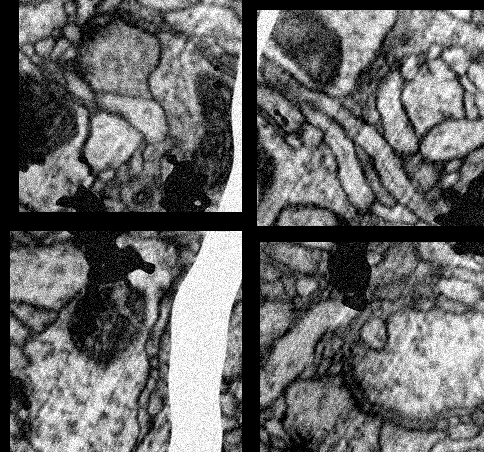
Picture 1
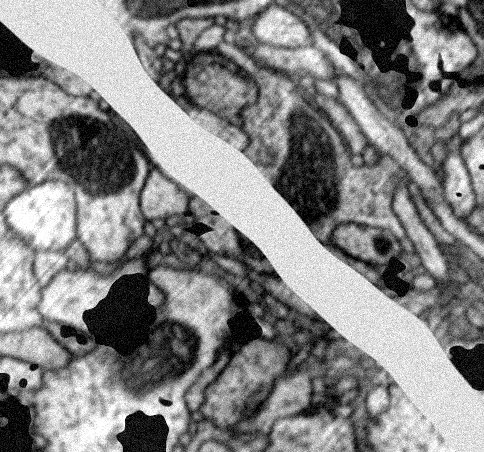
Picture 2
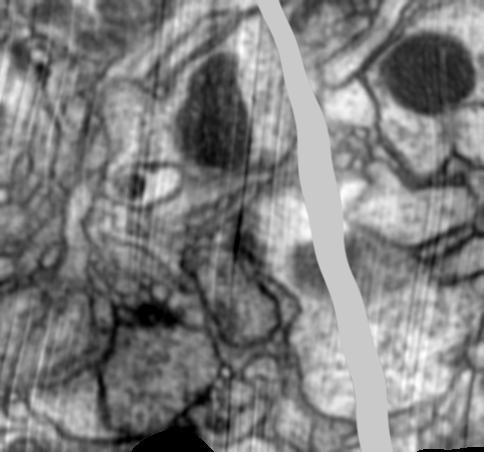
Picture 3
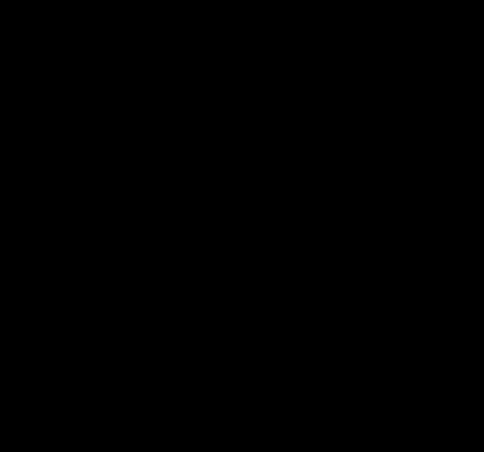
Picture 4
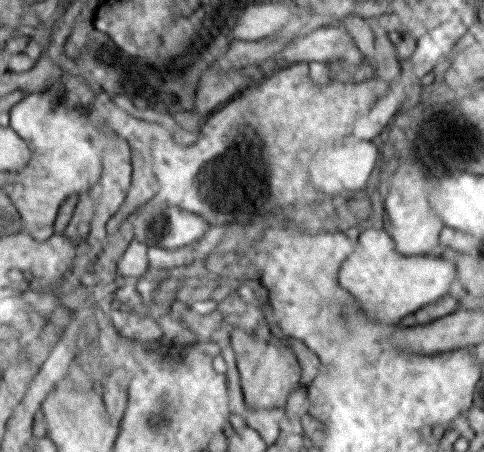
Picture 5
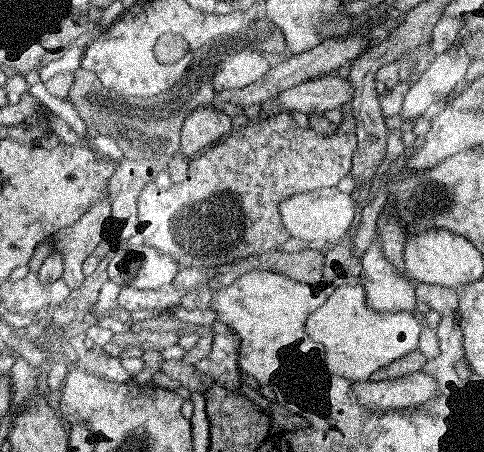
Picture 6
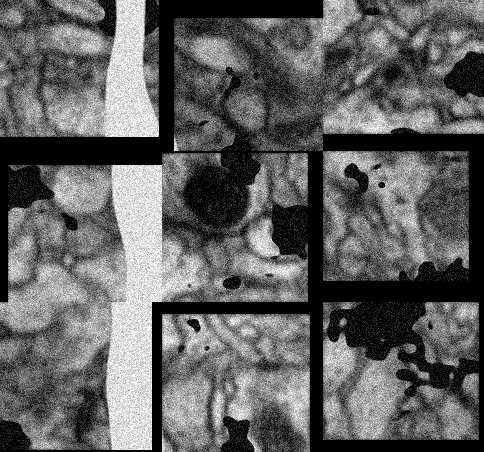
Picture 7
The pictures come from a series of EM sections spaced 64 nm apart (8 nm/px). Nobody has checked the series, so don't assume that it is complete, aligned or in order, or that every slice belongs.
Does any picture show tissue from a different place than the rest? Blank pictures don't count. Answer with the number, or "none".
none

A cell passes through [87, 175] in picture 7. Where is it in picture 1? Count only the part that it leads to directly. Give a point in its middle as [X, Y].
[112, 140]

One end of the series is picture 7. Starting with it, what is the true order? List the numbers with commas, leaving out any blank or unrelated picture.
7, 6, 5, 3, 2, 1

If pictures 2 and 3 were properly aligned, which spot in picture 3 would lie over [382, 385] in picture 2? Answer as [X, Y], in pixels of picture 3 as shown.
[98, 291]

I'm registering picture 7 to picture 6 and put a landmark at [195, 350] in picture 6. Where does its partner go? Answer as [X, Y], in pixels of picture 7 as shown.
[224, 329]

